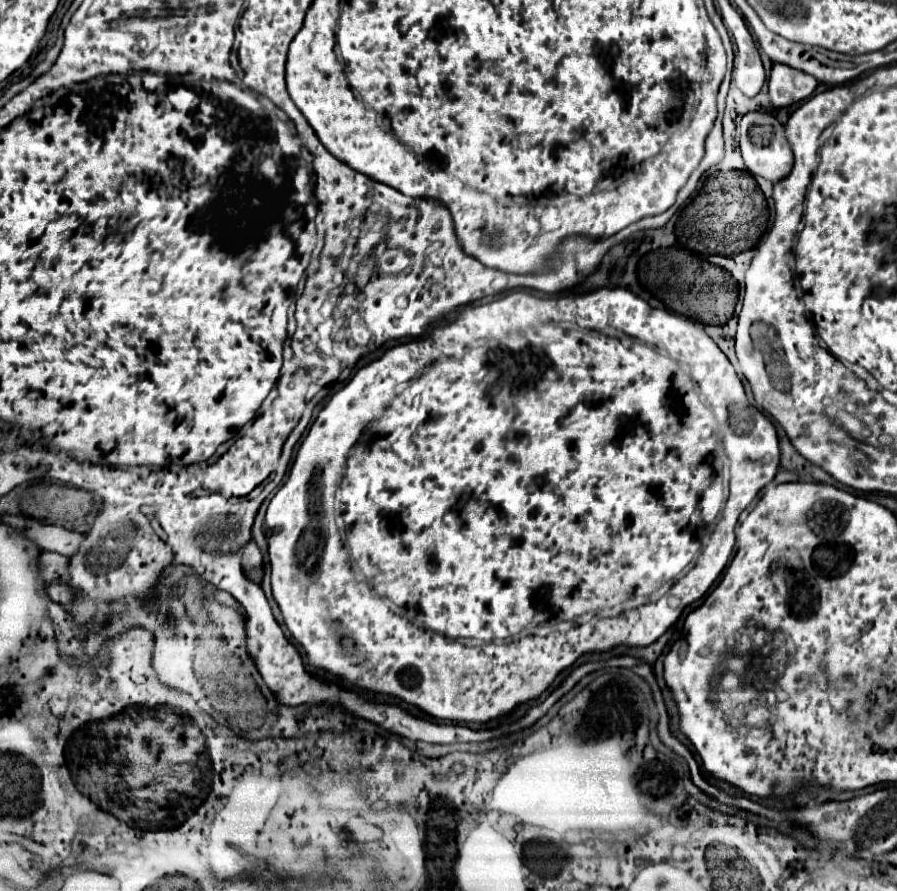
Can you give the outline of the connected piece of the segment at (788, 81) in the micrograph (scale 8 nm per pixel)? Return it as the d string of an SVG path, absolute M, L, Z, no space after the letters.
M772 65L768 87L774 107L786 107L810 97L816 85L818 81L808 73L800 73L800 69L792 69L790 65Z

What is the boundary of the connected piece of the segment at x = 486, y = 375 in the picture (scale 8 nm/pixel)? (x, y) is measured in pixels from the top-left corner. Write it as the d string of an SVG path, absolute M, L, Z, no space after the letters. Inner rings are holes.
M622 287L564 296L541 298L519 289L491 303L466 307L452 323L434 329L428 337L388 349L380 359L362 367L350 383L324 405L300 443L288 481L272 497L266 511L272 595L278 601L288 631L304 645L310 665L326 669L356 687L400 697L430 717L488 721L508 713L518 703L538 697L554 677L562 669L568 669L582 653L608 651L614 645L644 647L654 643L674 625L684 607L700 599L716 581L730 559L734 527L740 513L778 471L780 453L774 425L750 405L728 357L706 335L704 325L698 321L674 315L664 307L652 309L644 299ZM524 299L528 299L528 311L524 311ZM542 299L562 299L560 307L572 307L560 321L573 324L574 329L552 327L552 333L532 333L532 327L526 327L526 323L540 323L538 317L544 309ZM660 349L668 353L662 355ZM724 489L729 489L724 517L716 523L710 543L704 547L704 553L700 553L696 565L674 581L696 555L696 531L720 515ZM661 597L664 603L656 603ZM564 611L572 613L572 621L578 617L572 631L547 633L548 619Z

